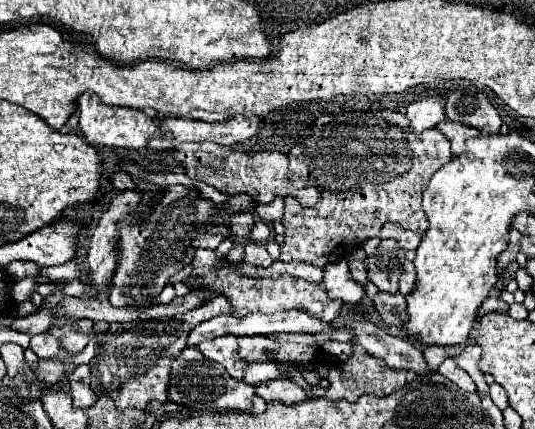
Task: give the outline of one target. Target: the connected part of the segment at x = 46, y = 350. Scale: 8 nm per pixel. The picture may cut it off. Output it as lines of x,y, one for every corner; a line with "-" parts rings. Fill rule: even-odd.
37,334
31,340
31,350
39,356
39,358
53,358
59,352
59,344
55,338
47,336
47,334

